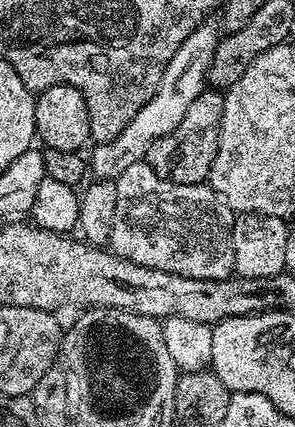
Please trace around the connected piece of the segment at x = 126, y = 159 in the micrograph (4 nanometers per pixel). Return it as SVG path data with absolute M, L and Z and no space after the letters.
M204 22L196 26L189 38L181 42L181 46L177 46L173 58L169 58L169 66L165 66L163 75L159 77L159 85L155 87L151 100L145 102L141 110L137 110L137 114L125 126L125 130L117 134L117 138L104 144L95 144L90 149L92 152L91 156L89 152L89 172L92 177L100 181L114 181L125 170L129 170L129 166L140 163L153 142L165 138L165 134L174 130L177 122L185 118L185 110L189 110L193 98L197 98L197 94L201 94L208 87L207 71L213 62L213 54L220 39L220 33L215 33L211 22Z

